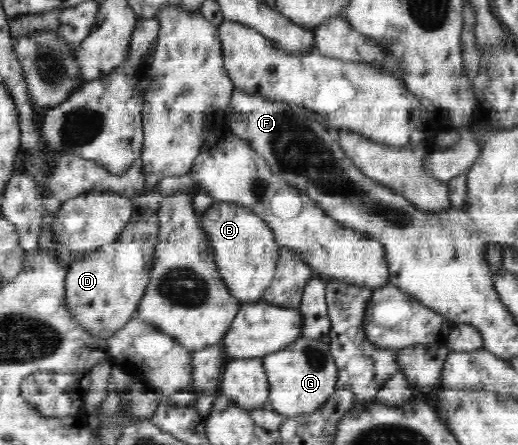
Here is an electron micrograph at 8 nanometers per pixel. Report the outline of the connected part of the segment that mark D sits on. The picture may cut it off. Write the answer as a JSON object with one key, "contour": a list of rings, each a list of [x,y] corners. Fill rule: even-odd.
{"contour":[[[158,189],[136,195],[132,200],[135,213],[131,220],[124,226],[119,238],[112,243],[88,250],[87,254],[72,263],[67,269],[64,289],[64,306],[68,306],[73,319],[81,325],[88,334],[107,340],[115,331],[124,327],[135,315],[140,299],[146,293],[150,283],[152,263],[156,245],[158,245],[158,210],[163,200]]]}

